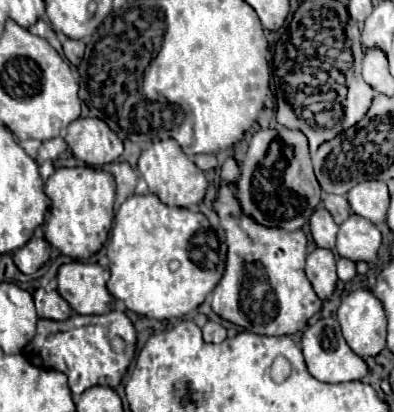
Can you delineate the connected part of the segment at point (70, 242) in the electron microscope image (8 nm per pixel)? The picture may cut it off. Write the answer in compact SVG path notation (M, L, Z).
M89 166L59 168L45 182L45 194L51 198L51 210L45 218L45 240L73 260L87 260L99 252L113 224L113 176Z

